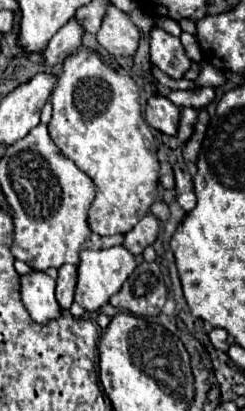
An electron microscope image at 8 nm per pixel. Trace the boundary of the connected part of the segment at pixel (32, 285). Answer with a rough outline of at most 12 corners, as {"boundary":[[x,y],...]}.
{"boundary":[[19,276],[21,302],[39,324],[61,314],[55,280]]}

